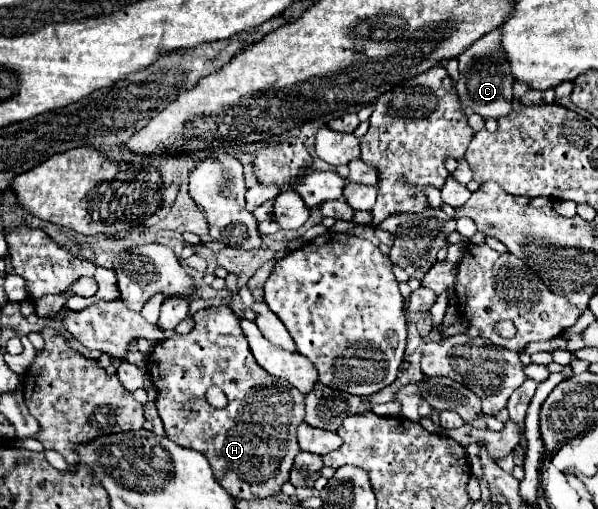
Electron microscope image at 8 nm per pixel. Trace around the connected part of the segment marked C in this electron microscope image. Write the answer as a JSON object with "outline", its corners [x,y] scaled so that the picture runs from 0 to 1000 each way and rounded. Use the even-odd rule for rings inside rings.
{"outline":[[[829,57],[803,73],[803,81],[796,81],[766,112],[769,155],[763,163],[766,191],[779,210],[786,210],[793,222],[806,230],[826,230],[826,234],[849,226],[856,218],[856,167],[860,167],[860,151],[849,128],[849,108],[836,88],[836,73],[839,73],[839,61]]]}

